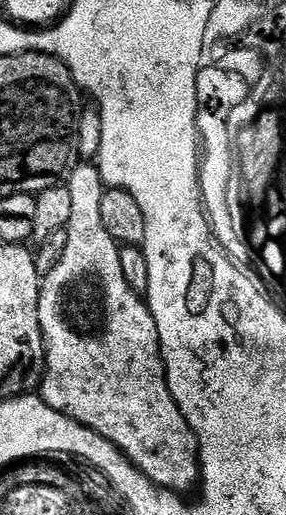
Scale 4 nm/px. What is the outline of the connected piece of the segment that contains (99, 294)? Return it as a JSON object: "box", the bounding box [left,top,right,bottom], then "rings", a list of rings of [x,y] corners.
{"box":[38,166,200,495],"rings":[[[91,166],[91,169],[82,170],[71,182],[68,183],[68,188],[72,191],[72,219],[67,223],[66,230],[66,240],[61,242],[60,252],[57,254],[58,262],[55,263],[54,266],[51,267],[50,270],[45,270],[44,276],[41,278],[39,287],[38,287],[38,318],[40,319],[40,331],[42,332],[42,338],[44,339],[44,343],[46,344],[46,371],[42,374],[40,378],[40,385],[42,384],[42,390],[40,390],[40,396],[42,400],[48,403],[48,407],[52,407],[56,411],[60,411],[61,413],[66,413],[70,416],[70,418],[74,421],[79,421],[81,425],[84,427],[88,427],[92,431],[96,431],[105,441],[110,441],[114,446],[116,446],[121,453],[126,456],[126,458],[132,462],[138,468],[138,470],[146,476],[152,483],[156,483],[161,487],[161,489],[171,489],[173,493],[179,495],[186,495],[186,492],[189,491],[190,488],[197,486],[200,481],[200,462],[198,459],[198,440],[196,439],[196,435],[192,431],[192,427],[188,423],[188,419],[184,419],[184,415],[180,411],[180,407],[176,403],[176,399],[172,399],[172,391],[168,387],[168,383],[166,382],[166,365],[162,362],[162,344],[160,343],[160,335],[156,331],[156,319],[152,319],[152,315],[150,314],[150,307],[146,304],[145,300],[139,295],[136,290],[133,290],[132,287],[129,286],[128,280],[124,277],[123,268],[120,265],[120,245],[119,242],[114,241],[112,239],[112,235],[108,235],[108,227],[104,227],[104,219],[100,219],[100,199],[102,198],[102,194],[105,193],[106,186],[103,183],[102,176],[99,173],[98,166]]]}

